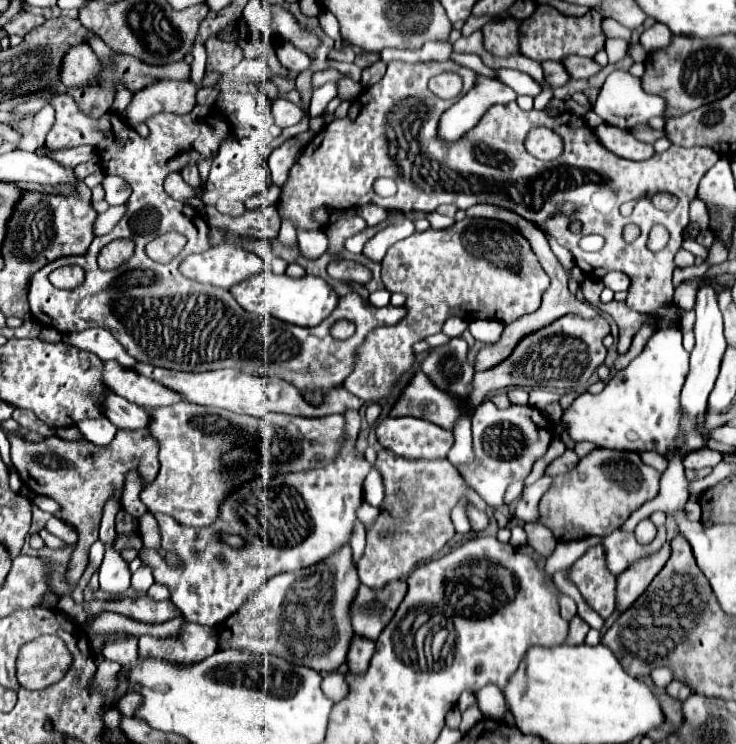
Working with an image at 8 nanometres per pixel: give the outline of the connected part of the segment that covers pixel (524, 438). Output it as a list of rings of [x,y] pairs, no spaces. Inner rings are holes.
[[[484,400],[474,414],[472,436],[474,462],[460,466],[460,476],[468,488],[476,490],[486,500],[488,506],[498,508],[504,504],[502,498],[508,484],[514,480],[524,480],[530,474],[532,464],[548,450],[552,440],[552,424],[532,406],[510,406],[500,410],[490,400]]]

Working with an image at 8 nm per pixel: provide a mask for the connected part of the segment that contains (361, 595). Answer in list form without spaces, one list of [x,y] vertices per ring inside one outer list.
[[[394,580],[388,588],[364,588],[360,584],[356,598],[350,604],[350,620],[354,634],[376,640],[392,620],[398,604],[406,594],[406,582]]]

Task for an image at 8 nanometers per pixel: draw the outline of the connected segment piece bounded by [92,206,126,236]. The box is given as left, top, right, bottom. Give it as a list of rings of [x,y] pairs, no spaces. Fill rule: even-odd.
[[[114,206],[114,208],[108,208],[106,212],[98,214],[96,220],[94,220],[94,236],[102,236],[102,234],[108,234],[114,226],[116,226],[116,220],[120,220],[124,216],[126,208],[124,206]]]

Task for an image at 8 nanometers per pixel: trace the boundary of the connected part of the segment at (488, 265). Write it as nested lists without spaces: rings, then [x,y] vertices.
[[[464,218],[462,222],[456,222],[450,228],[444,230],[430,228],[426,232],[414,232],[406,240],[396,242],[394,246],[388,248],[382,260],[382,282],[386,290],[400,292],[406,296],[404,302],[406,316],[404,320],[400,320],[400,324],[372,330],[356,354],[354,372],[346,378],[344,388],[360,396],[364,402],[386,396],[394,380],[406,370],[410,370],[412,362],[416,360],[412,346],[430,334],[438,334],[442,330],[442,324],[450,316],[464,318],[464,310],[466,310],[466,320],[490,318],[490,320],[500,320],[504,324],[512,324],[520,316],[526,316],[536,308],[540,308],[542,294],[550,286],[550,278],[540,268],[528,240],[522,234],[518,234],[512,226],[500,220],[486,220],[486,218]]]

